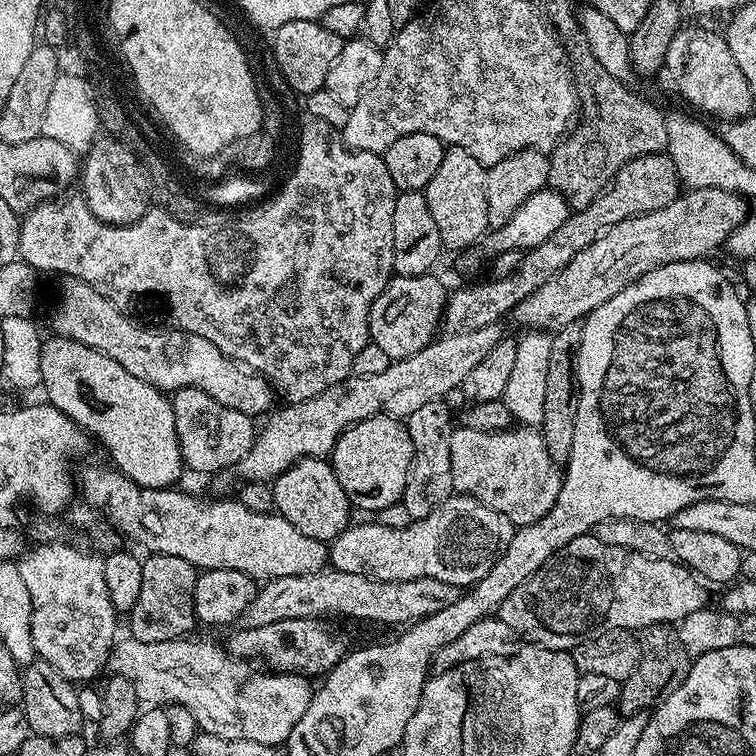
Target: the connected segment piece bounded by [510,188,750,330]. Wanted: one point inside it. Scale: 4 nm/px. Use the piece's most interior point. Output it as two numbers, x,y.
700,219

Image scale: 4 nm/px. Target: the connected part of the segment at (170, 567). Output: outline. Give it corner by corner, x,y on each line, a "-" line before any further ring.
174,554
145,555
142,566
142,587
138,590
138,602
127,613
131,639
142,642
170,642
185,639
198,628
194,610
194,586
198,569
186,558
174,558

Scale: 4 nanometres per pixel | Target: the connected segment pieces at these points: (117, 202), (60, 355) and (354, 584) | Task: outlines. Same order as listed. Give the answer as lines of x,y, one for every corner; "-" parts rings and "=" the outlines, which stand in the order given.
99,137
82,160
82,199
102,222
107,224
133,224
150,207
148,175
126,145
115,137
=
49,335
40,345
40,382
47,403
66,414
108,451
117,472
143,488
170,488
185,471
184,459
174,430
171,399
161,389
134,378
114,358
106,358
82,342
=
329,567
323,572
298,574
261,583
256,596
242,610
238,624
242,628
268,626
270,622
286,622
290,618
328,618
350,616
354,620
369,620
372,624
400,624
407,626
424,616
438,614
462,595
461,589
438,578
410,578
409,580
375,580
363,571
346,574

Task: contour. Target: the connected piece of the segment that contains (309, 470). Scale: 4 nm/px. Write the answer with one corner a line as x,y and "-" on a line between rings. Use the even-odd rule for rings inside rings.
305,458
291,464
289,468
275,480
271,481
275,511
294,530
302,530
306,538
331,542
338,534
345,532
353,523
354,505
349,500
346,490
342,490
342,482
334,474
331,463
324,458

